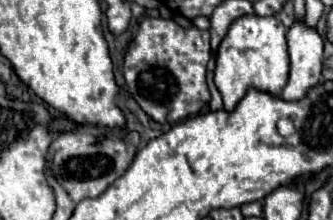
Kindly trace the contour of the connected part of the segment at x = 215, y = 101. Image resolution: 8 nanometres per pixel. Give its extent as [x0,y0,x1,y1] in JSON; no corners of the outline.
[206,70,223,111]

